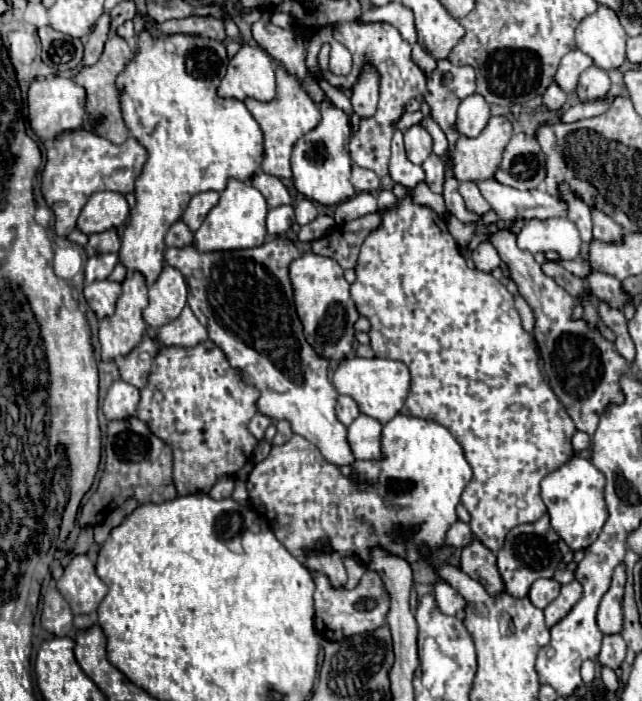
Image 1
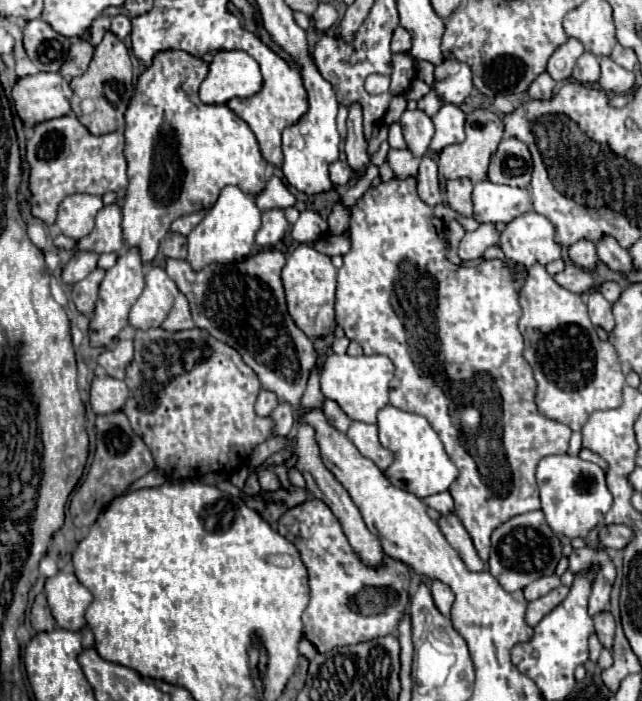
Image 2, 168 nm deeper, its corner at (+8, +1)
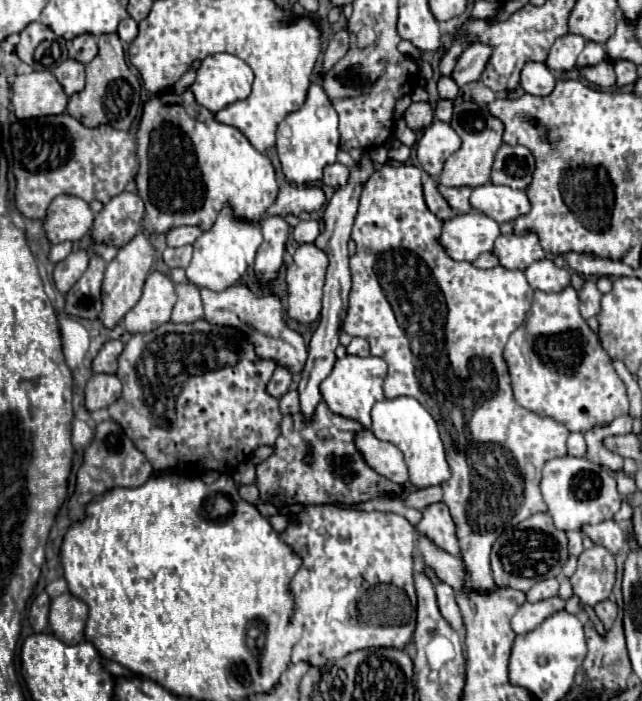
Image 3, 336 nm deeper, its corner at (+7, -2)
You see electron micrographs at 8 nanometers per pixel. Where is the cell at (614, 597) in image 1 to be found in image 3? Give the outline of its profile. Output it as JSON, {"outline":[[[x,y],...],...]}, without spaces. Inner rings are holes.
{"outline":[[[594,545],[580,553],[578,567],[570,577],[570,583],[574,587],[574,595],[578,595],[586,607],[594,607],[610,597],[614,577],[614,557],[604,547]]]}

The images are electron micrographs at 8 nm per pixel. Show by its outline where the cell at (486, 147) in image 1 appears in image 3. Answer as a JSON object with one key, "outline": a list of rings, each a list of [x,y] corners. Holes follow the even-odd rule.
{"outline":[[[464,101],[464,103],[456,103],[454,105],[454,115],[452,115],[450,125],[460,135],[462,147],[446,159],[442,175],[438,177],[438,183],[448,185],[448,187],[468,185],[472,189],[478,187],[478,185],[488,183],[490,181],[490,169],[492,169],[494,155],[496,155],[496,151],[502,145],[502,131],[504,131],[502,121],[492,117],[490,111],[482,109],[474,101]]]}

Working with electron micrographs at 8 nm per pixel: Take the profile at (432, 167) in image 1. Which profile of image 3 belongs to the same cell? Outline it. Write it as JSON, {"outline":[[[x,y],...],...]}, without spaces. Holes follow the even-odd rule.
{"outline":[[[424,173],[422,175],[422,187],[424,187],[426,205],[428,205],[428,209],[436,217],[440,217],[442,221],[446,221],[446,219],[452,219],[456,215],[456,213],[452,213],[452,207],[446,203],[446,199],[438,193],[438,181],[436,181],[436,177]]]}

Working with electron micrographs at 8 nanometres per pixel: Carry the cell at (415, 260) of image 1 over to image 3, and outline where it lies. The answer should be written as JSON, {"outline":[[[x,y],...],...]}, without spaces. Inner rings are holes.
{"outline":[[[406,163],[406,165],[384,165],[380,171],[376,171],[370,179],[368,185],[364,185],[364,193],[360,195],[360,207],[358,207],[358,215],[356,215],[356,223],[352,227],[352,239],[356,243],[356,253],[350,257],[350,271],[352,271],[352,291],[350,291],[350,305],[348,305],[348,315],[344,319],[342,329],[352,335],[352,337],[362,337],[370,343],[370,351],[376,357],[382,357],[388,363],[388,375],[384,381],[384,395],[386,399],[396,399],[402,395],[410,395],[414,399],[418,399],[424,409],[428,409],[428,413],[434,417],[434,421],[438,423],[440,429],[440,437],[444,441],[446,447],[446,457],[450,463],[450,471],[452,477],[442,485],[444,489],[444,503],[448,505],[454,523],[456,523],[456,533],[458,533],[458,541],[460,541],[460,559],[464,561],[466,569],[468,569],[468,585],[472,585],[472,589],[480,589],[480,591],[488,591],[494,589],[494,581],[492,581],[492,571],[490,571],[490,549],[492,543],[496,541],[496,537],[502,533],[504,527],[510,525],[518,525],[520,521],[528,519],[534,513],[546,511],[546,503],[542,501],[540,495],[540,471],[544,467],[544,463],[548,459],[554,457],[564,457],[566,455],[566,439],[570,435],[570,431],[560,425],[558,421],[552,421],[550,417],[538,417],[536,413],[524,409],[522,405],[516,403],[514,395],[512,395],[512,387],[510,387],[510,373],[508,373],[508,365],[504,359],[504,345],[508,341],[508,337],[524,323],[526,313],[530,309],[532,303],[532,287],[528,285],[526,277],[522,271],[518,269],[506,269],[502,265],[492,267],[492,269],[476,269],[472,263],[466,261],[454,261],[450,259],[450,255],[444,251],[442,243],[440,243],[440,231],[442,231],[442,221],[426,207],[424,197],[422,197],[422,183],[420,183],[420,169]]]}

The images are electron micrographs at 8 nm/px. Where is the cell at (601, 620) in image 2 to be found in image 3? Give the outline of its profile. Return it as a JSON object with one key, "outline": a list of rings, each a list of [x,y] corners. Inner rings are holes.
{"outline":[[[602,601],[600,605],[594,607],[594,613],[600,617],[604,629],[610,629],[612,623],[614,623],[614,617],[616,617],[616,613],[618,613],[618,607],[616,607],[614,601]]]}

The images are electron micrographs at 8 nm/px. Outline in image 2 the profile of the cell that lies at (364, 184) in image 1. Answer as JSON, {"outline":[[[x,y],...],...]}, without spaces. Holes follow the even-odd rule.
{"outline":[[[337,160],[337,162],[333,162],[331,166],[329,166],[329,178],[331,178],[331,182],[335,184],[335,186],[339,186],[339,188],[347,188],[349,184],[351,184],[351,168],[349,168],[349,164],[347,162],[341,162],[341,160]]]}

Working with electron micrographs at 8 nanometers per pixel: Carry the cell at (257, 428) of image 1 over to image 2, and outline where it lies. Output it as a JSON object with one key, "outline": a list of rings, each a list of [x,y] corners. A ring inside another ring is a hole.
{"outline":[[[261,390],[257,404],[255,404],[255,412],[259,416],[269,416],[277,404],[279,404],[279,400],[275,398],[275,394],[271,394],[271,390]]]}

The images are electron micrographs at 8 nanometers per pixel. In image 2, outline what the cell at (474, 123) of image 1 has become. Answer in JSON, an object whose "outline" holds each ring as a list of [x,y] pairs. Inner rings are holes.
{"outline":[[[445,104],[435,116],[433,116],[433,124],[435,124],[435,134],[433,140],[429,144],[429,152],[439,154],[445,146],[451,144],[459,144],[465,138],[465,114],[459,106],[455,104]]]}

